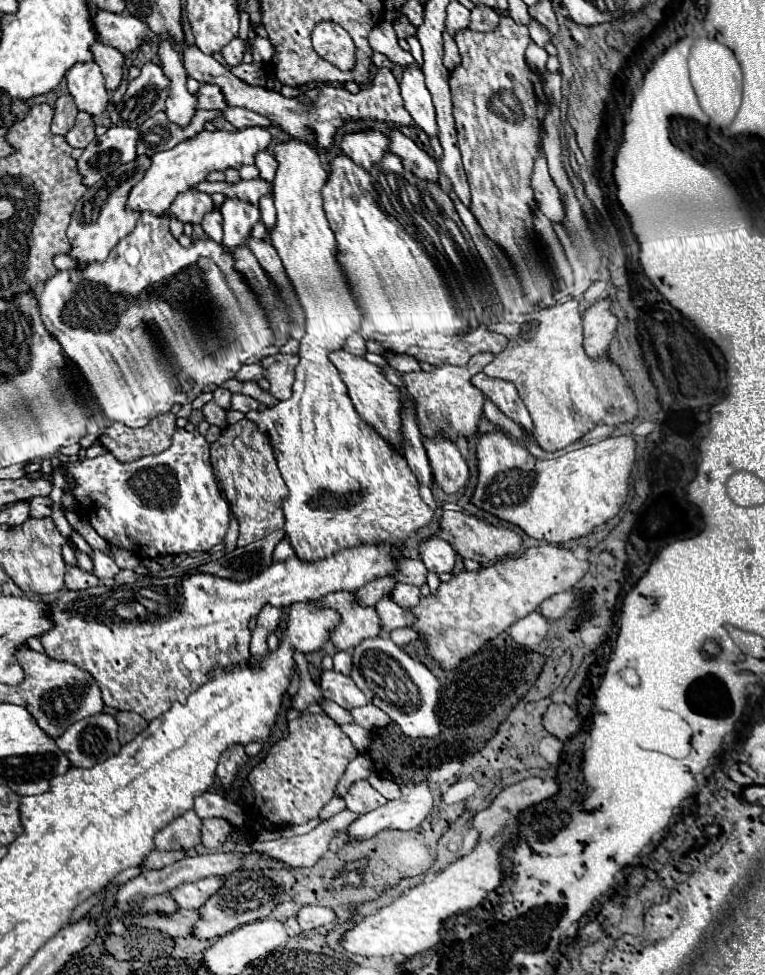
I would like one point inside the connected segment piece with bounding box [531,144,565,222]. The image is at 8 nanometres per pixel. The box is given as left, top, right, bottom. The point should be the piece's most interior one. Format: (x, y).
(546, 195)

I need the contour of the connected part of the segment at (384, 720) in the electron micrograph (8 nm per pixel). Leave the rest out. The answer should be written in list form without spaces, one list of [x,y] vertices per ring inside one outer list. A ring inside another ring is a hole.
[[[371,702],[365,704],[365,706],[359,706],[359,708],[351,708],[349,712],[353,716],[353,722],[363,726],[363,728],[367,728],[367,730],[385,728],[391,722],[389,716],[383,710],[379,710],[377,706],[373,706]]]

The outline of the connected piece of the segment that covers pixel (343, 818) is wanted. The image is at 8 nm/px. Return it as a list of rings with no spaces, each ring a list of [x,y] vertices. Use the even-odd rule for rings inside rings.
[[[343,810],[339,814],[335,814],[331,820],[321,822],[317,828],[313,828],[311,832],[303,834],[303,836],[291,836],[291,838],[277,838],[277,840],[269,840],[269,842],[259,842],[255,840],[251,844],[251,850],[283,862],[291,868],[305,868],[305,866],[313,866],[323,852],[329,848],[329,842],[333,838],[333,834],[345,832],[347,826],[357,818],[357,814]]]

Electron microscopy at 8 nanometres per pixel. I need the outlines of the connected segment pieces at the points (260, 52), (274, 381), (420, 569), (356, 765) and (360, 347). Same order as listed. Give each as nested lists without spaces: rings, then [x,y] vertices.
[[[255,38],[253,40],[253,48],[251,48],[251,54],[253,54],[253,62],[257,66],[263,66],[263,64],[269,64],[269,58],[273,54],[273,48],[269,44],[267,38]]]
[[[273,354],[273,356],[265,356],[259,360],[259,364],[265,370],[265,378],[271,384],[271,394],[277,400],[287,400],[291,396],[293,390],[293,382],[295,382],[295,366],[299,362],[299,356],[295,354]]]
[[[397,558],[397,566],[399,566],[399,570],[395,574],[391,574],[397,582],[405,582],[405,584],[413,584],[413,586],[423,586],[425,584],[427,568],[421,560]]]
[[[357,756],[357,758],[347,766],[347,772],[343,774],[341,782],[337,784],[337,794],[343,796],[353,782],[357,782],[357,780],[367,780],[371,774],[373,774],[373,764],[371,764],[365,756]]]
[[[353,334],[353,336],[347,338],[343,350],[351,352],[351,354],[355,354],[355,356],[363,356],[363,354],[367,352],[367,350],[365,350],[365,340],[363,340],[359,334]]]

